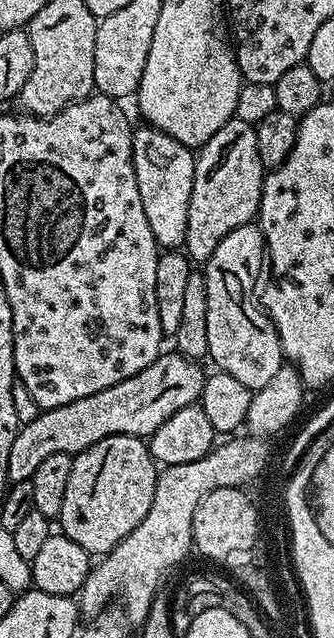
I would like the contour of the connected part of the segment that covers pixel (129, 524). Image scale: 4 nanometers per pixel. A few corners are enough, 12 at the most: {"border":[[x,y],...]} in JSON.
{"border":[[142,438],[73,457],[60,532],[110,553],[151,511]]}

